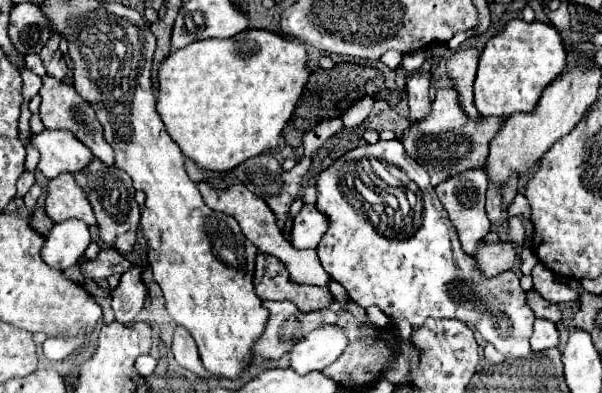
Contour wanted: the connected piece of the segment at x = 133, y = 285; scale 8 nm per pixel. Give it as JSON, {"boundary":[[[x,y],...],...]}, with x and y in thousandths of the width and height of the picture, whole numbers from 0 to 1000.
{"boundary":[[[218,677],[198,712],[198,728],[184,738],[184,768],[191,814],[214,824],[224,814],[244,758],[244,728],[234,712],[234,682]]]}

